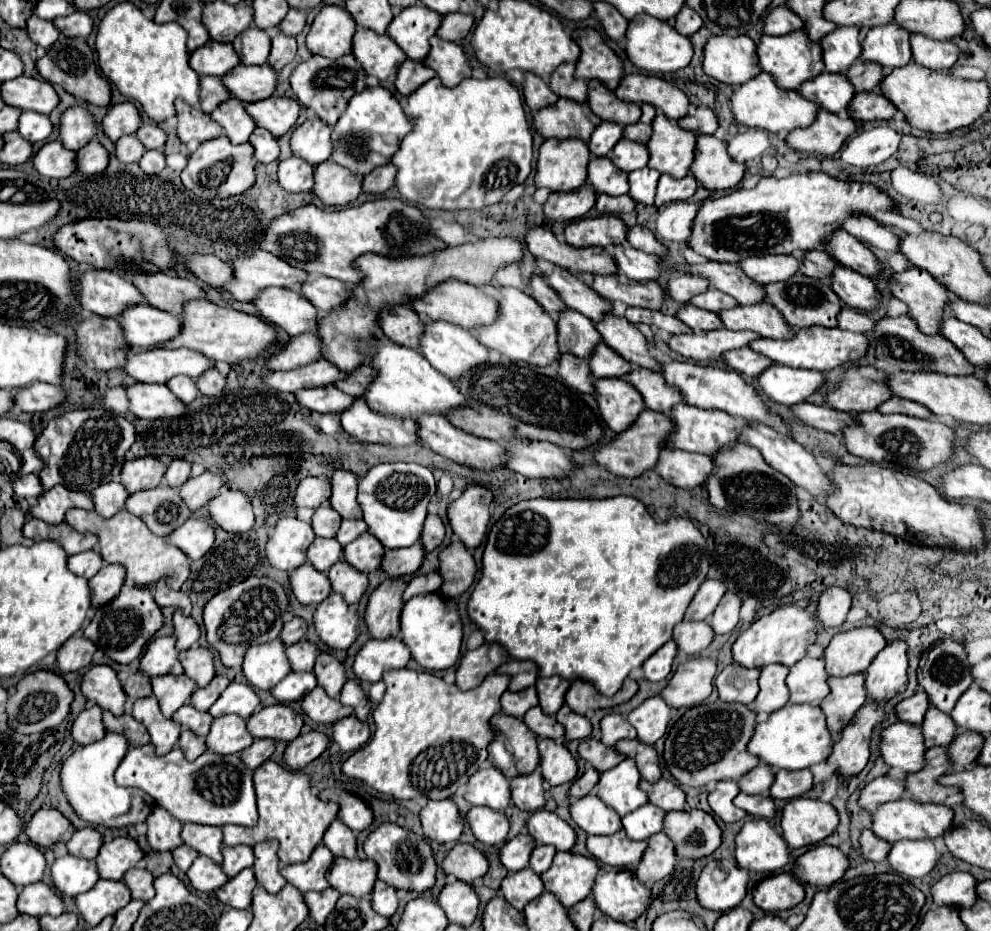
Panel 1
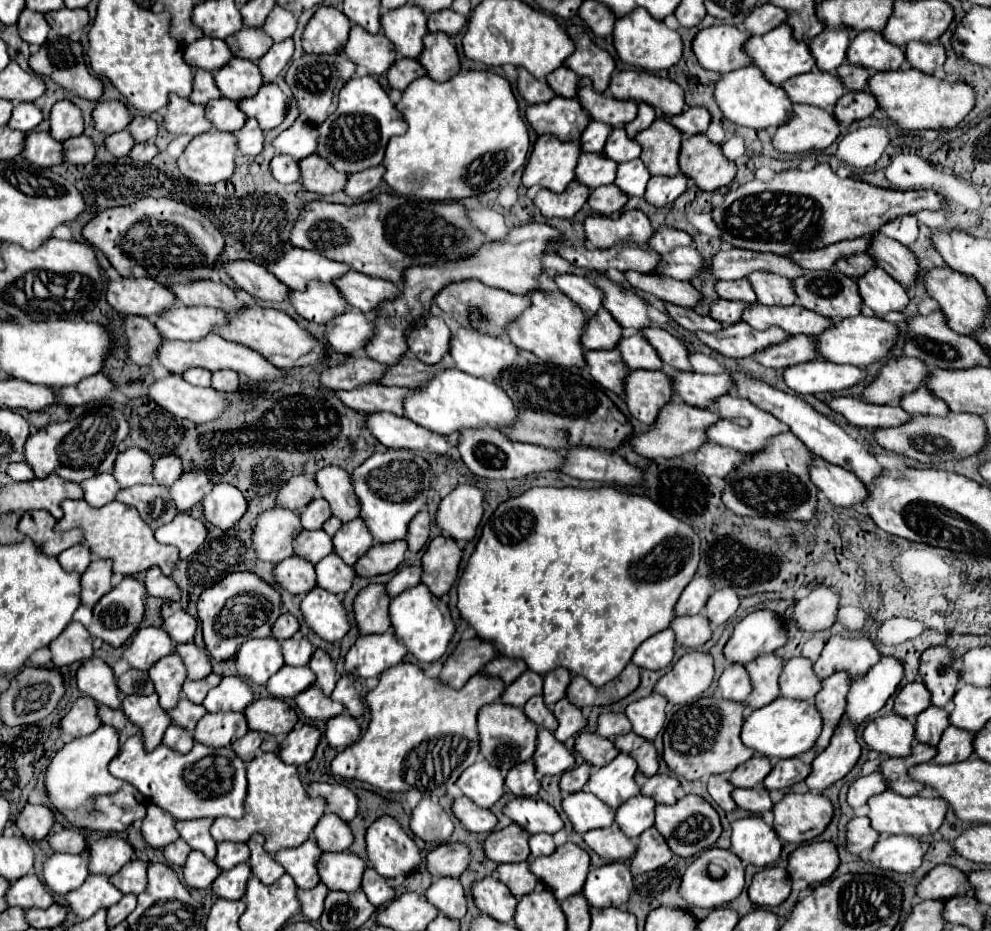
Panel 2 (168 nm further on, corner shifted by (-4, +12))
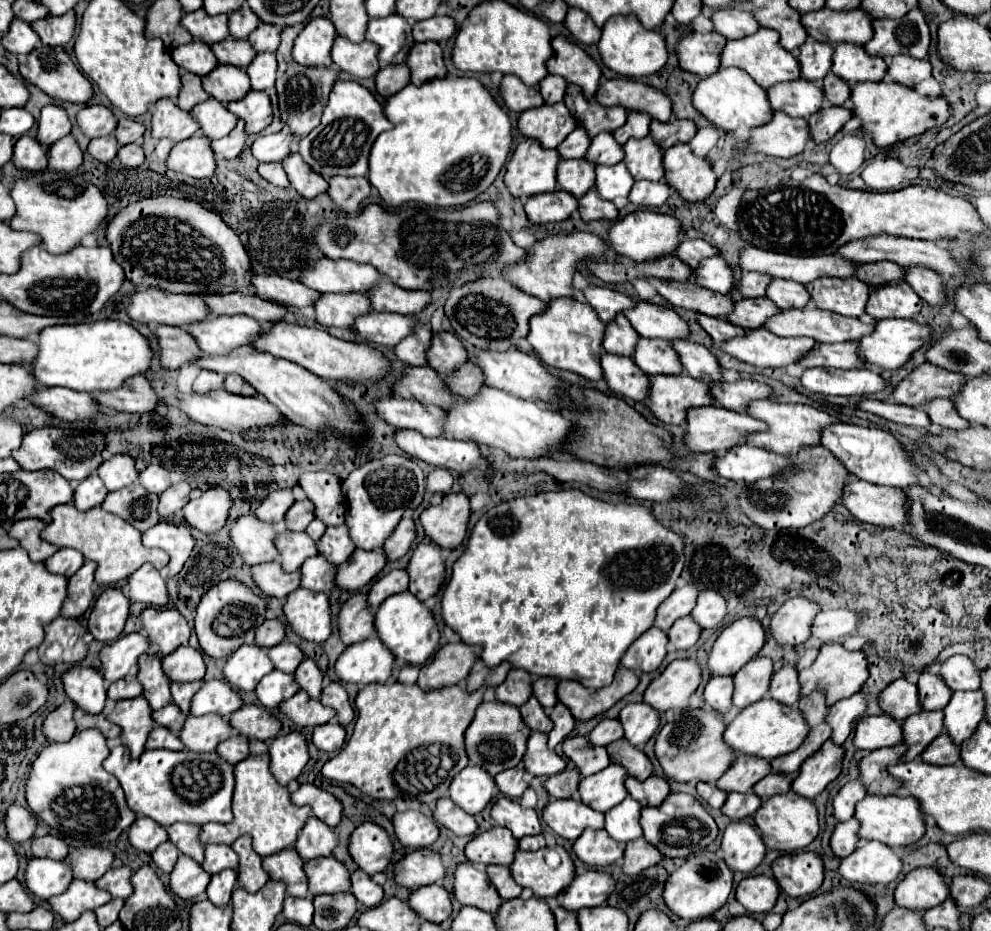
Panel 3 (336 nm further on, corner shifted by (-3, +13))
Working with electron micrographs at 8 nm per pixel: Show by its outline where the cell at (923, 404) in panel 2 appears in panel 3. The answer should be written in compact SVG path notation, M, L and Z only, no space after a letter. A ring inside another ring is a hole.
M932 399L926 405L926 411L928 411L928 417L932 419L932 423L938 423L946 429L960 431L960 429L970 427L970 423L958 415L958 411L950 399Z

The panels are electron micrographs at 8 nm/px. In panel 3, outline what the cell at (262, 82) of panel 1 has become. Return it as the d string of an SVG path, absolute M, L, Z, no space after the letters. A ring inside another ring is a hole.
M218 65L212 73L208 73L202 79L204 91L210 93L210 97L218 99L220 103L230 103L242 99L250 91L248 75L240 67L228 67L228 65Z

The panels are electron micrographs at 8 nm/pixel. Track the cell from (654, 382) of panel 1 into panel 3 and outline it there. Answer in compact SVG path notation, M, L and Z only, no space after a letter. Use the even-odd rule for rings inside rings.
M740 379L736 383L714 383L712 385L712 395L714 399L732 411L746 411L748 403L756 399L772 399L774 391L770 385L752 381L752 379Z

